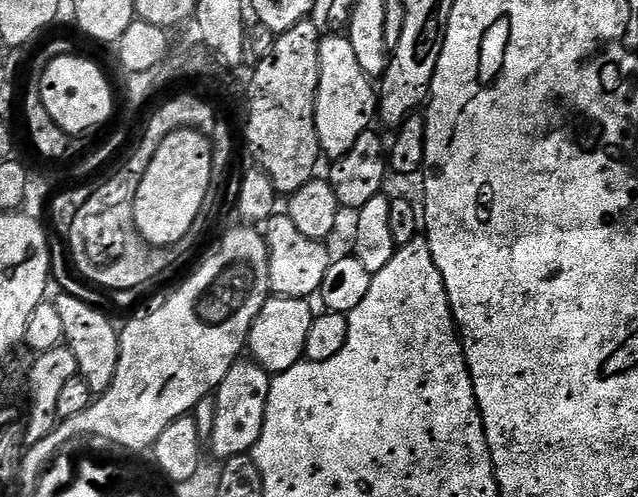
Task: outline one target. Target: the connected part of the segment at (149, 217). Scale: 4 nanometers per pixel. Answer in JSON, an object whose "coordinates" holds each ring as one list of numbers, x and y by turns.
{"coordinates":[[185,128,166,135,149,163,135,196,135,223,144,240,154,246,170,246,185,238,197,219,198,212,208,204,211,186,212,138,198,129]]}

